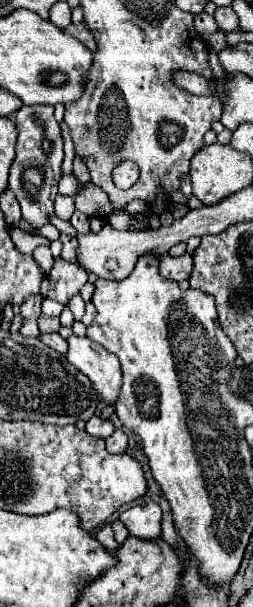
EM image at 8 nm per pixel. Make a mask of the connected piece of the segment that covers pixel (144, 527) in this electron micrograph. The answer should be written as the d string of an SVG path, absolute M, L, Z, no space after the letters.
M149 502L149 504L137 504L121 512L121 522L129 530L131 536L141 538L141 540L159 540L161 538L161 520L163 512L159 504Z

